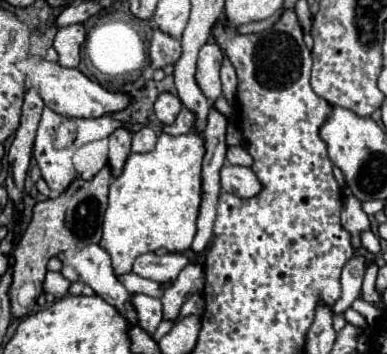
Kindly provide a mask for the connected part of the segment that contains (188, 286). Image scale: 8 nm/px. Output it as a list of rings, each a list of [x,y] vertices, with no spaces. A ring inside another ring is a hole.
[[[188,263],[178,279],[164,291],[162,305],[164,305],[164,319],[176,319],[182,303],[192,295],[204,289],[204,267],[198,263]]]

